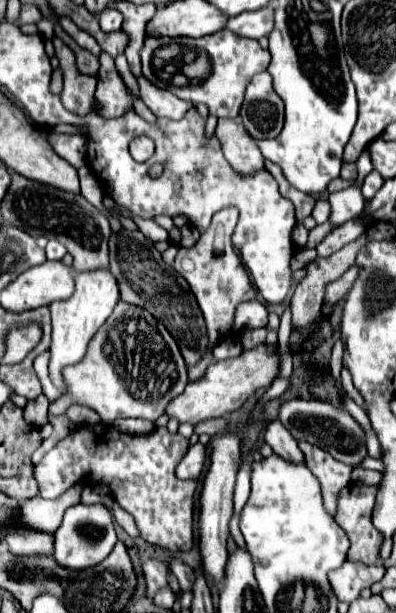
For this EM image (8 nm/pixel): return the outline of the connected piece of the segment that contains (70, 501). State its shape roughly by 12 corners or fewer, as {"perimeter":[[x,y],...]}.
{"perimeter":[[83,485],[55,501],[33,497],[21,503],[21,519],[33,531],[53,535],[65,509],[81,501]]}

